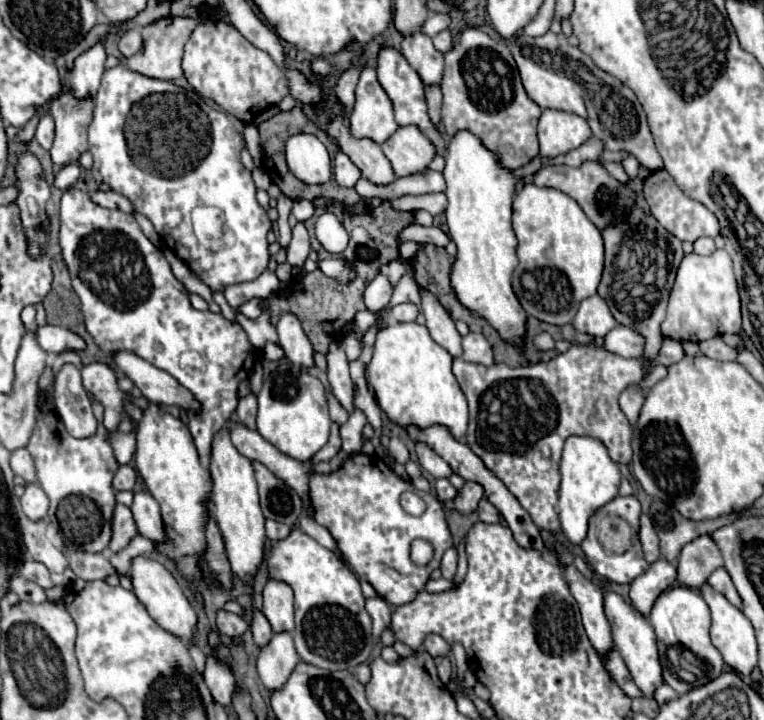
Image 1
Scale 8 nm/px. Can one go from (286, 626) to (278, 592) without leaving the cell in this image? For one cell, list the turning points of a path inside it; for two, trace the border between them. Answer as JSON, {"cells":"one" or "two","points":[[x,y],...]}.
{"cells":"one","points":[[286,605]]}

